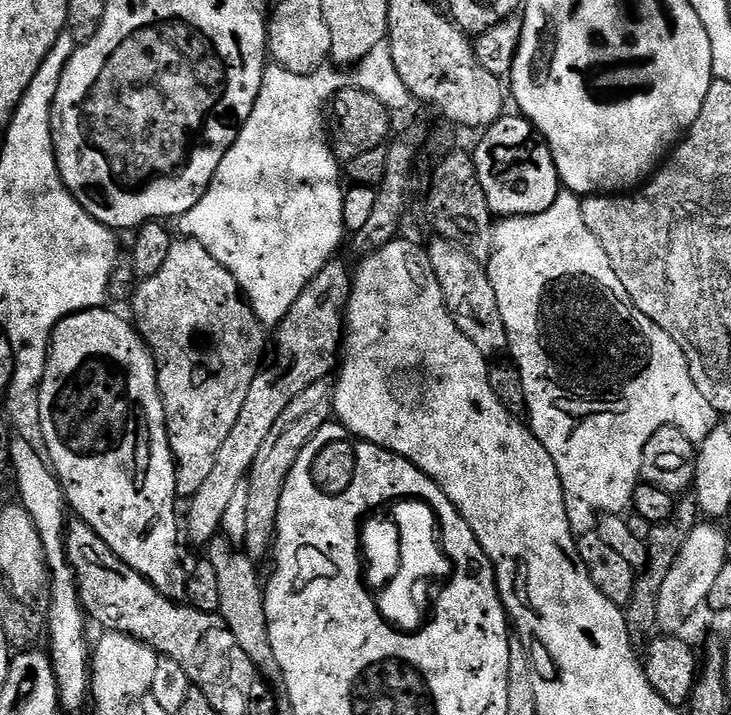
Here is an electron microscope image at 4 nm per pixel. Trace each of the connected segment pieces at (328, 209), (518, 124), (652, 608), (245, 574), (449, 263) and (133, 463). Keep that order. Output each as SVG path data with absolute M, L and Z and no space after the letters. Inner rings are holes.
M269 63L264 69L262 90L258 90L254 110L250 110L250 118L246 118L246 122L241 126L234 146L230 146L230 150L226 150L226 158L222 158L222 162L216 171L216 177L210 182L210 186L203 198L185 216L179 217L178 220L181 230L184 231L181 233L185 237L206 246L206 250L210 250L212 257L222 266L226 266L226 270L230 270L230 274L234 274L245 300L254 310L254 314L260 319L261 324L265 326L277 326L283 322L286 314L290 313L290 308L297 301L298 296L302 294L302 290L306 290L308 283L328 265L329 260L339 253L336 251L339 250L344 236L346 240L346 229L342 218L346 188L344 189L339 184L340 176L342 180L342 164L333 152L330 143L330 132L326 127L326 109L331 105L335 96L343 88L349 87L350 84L350 80L348 80L348 76L344 72L347 71L336 66L325 66L319 68L317 72L310 73L309 76L299 76L298 74L290 74L290 70L286 70L280 64Z
M505 114L483 133L480 145L474 148L474 159L478 170L478 182L486 190L486 202L493 217L537 216L560 196L560 175L554 166L552 151L544 135L526 117Z
M680 498L676 500L676 508L672 512L672 517L661 524L653 524L649 527L648 534L648 565L637 575L634 594L630 594L630 602L623 605L622 611L626 630L630 634L630 642L637 650L647 649L657 635L658 627L658 594L662 582L665 581L674 560L681 553L682 546L689 538L691 531L694 530L702 513L695 499Z
M225 538L211 540L206 546L206 559L214 566L218 574L219 615L230 626L230 634L238 641L238 646L246 653L246 658L254 662L257 673L264 676L277 690L283 689L284 675L274 658L274 650L270 646L270 634L266 622L266 606L264 605L265 585L262 576L256 573L257 561L249 558L248 553L234 546Z
M439 238L433 241L426 248L430 266L434 266L434 278L438 278L438 286L442 286L444 301L458 330L462 330L462 334L466 334L485 357L492 358L495 352L503 353L508 347L506 326L502 322L502 310L498 310L498 297L494 294L487 267L454 242Z
M107 307L88 308L85 312L75 312L66 317L52 332L52 341L48 344L48 365L46 374L39 386L41 398L41 428L45 435L47 449L54 460L52 471L55 472L64 488L64 498L69 509L72 508L79 519L85 520L92 529L110 546L110 550L126 566L141 572L155 588L165 589L172 578L172 564L180 560L180 540L182 544L182 528L176 525L176 461L172 459L172 451L168 445L168 431L164 421L164 407L156 381L156 362L148 350L148 345L140 337L139 332L127 319L123 320L116 312L107 312Z

